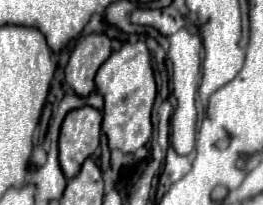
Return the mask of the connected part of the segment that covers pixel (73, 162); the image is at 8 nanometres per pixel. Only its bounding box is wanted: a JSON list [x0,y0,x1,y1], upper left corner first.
[59,107,101,179]

